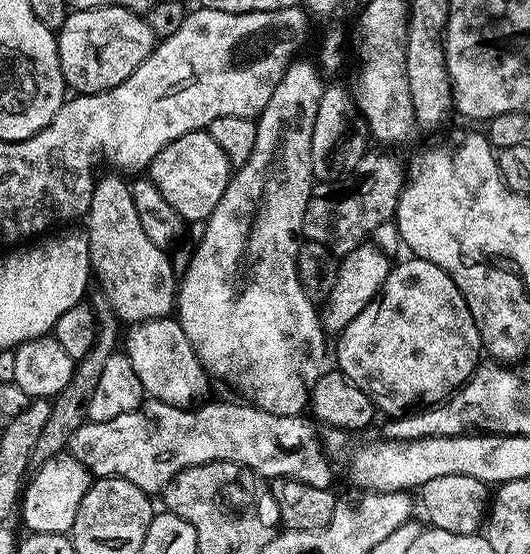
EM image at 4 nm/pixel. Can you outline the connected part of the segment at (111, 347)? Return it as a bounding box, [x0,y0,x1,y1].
[30,309,121,468]

